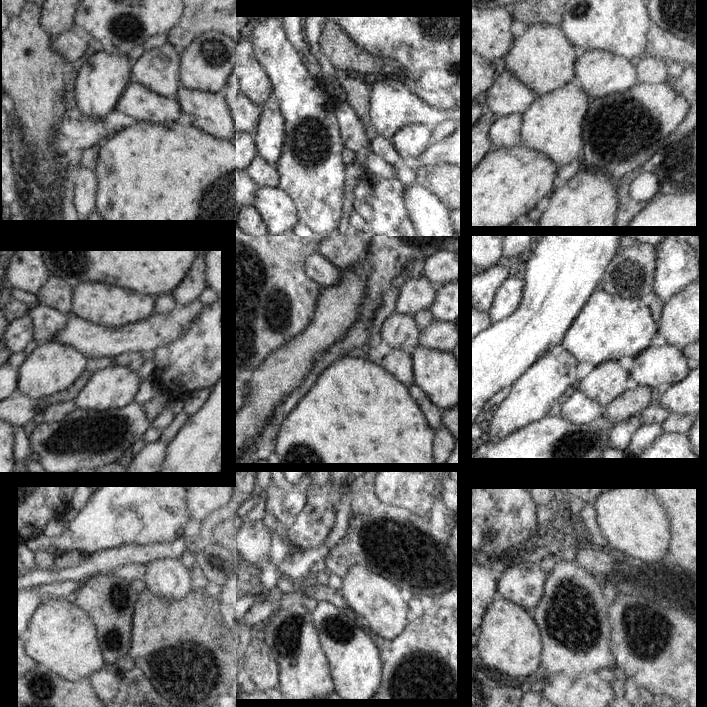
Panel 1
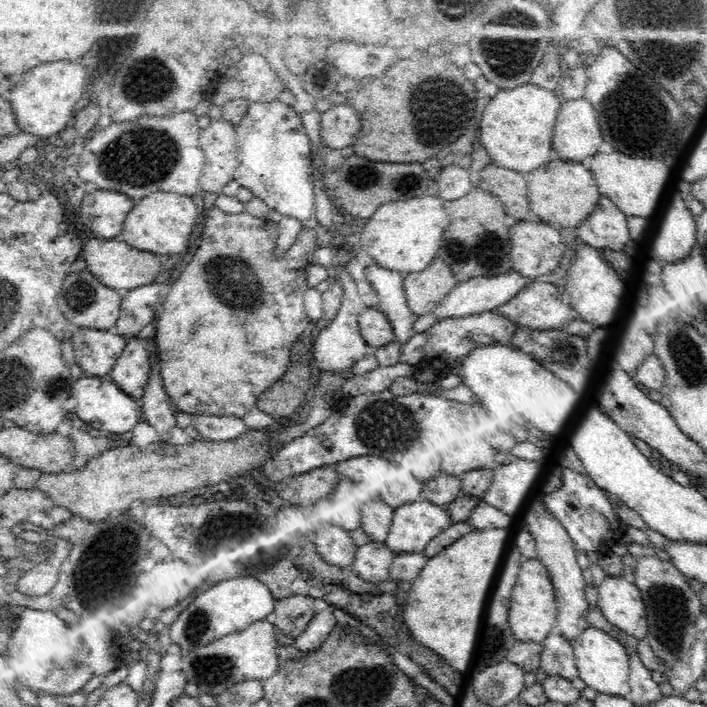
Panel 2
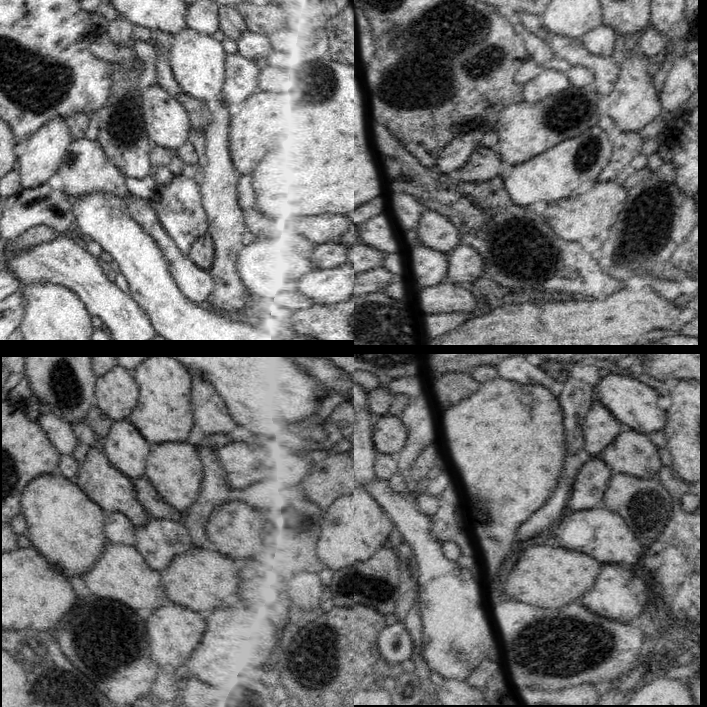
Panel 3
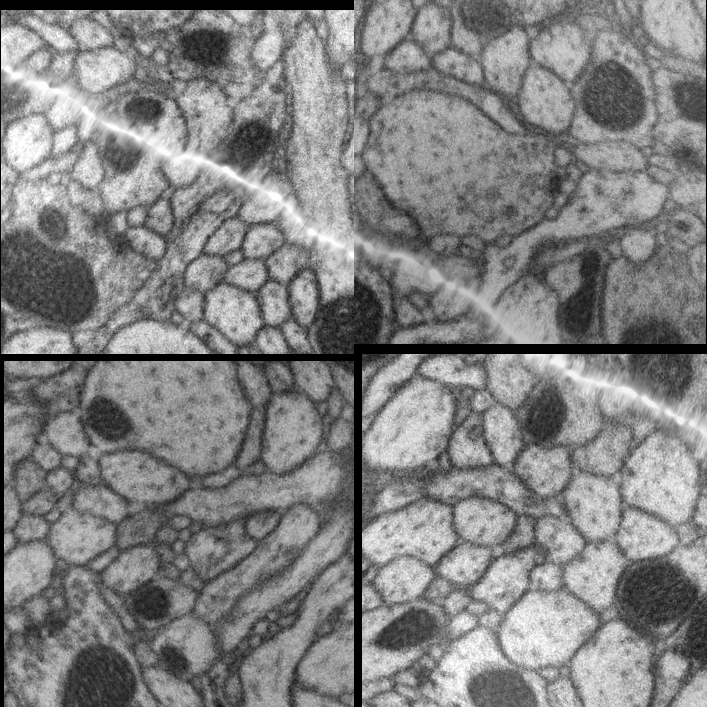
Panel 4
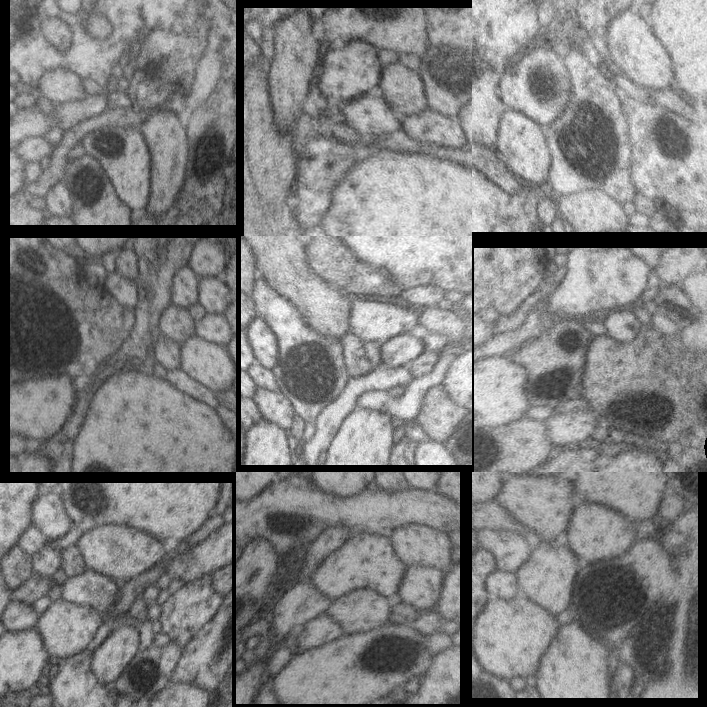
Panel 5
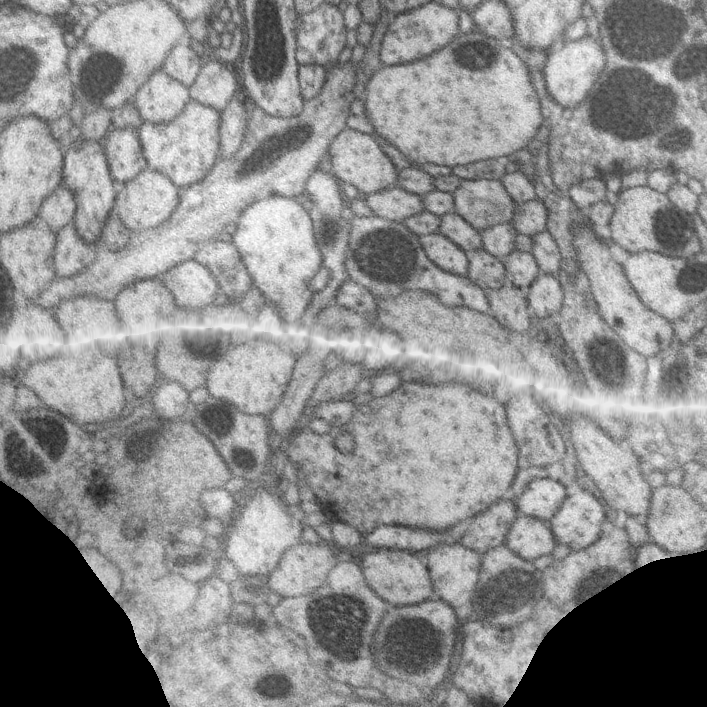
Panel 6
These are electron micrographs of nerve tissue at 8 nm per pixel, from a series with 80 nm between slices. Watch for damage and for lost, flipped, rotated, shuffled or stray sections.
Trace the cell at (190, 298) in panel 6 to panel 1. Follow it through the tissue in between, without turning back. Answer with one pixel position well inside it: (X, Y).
(431, 217)

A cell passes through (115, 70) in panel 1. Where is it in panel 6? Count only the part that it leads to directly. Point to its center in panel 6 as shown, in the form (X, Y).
(576, 524)

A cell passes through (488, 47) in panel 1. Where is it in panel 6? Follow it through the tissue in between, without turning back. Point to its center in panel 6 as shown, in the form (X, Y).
(140, 309)

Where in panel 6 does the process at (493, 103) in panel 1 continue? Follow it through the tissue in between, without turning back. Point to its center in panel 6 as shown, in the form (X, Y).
(70, 254)

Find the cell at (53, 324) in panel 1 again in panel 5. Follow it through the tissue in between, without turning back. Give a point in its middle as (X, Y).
(90, 589)

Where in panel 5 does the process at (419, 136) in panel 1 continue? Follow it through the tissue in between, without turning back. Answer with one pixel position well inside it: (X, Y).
(401, 350)

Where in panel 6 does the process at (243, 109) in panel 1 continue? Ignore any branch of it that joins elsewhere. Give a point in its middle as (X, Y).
(484, 270)

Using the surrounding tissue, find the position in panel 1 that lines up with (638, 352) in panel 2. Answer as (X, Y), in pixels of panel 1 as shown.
(595, 394)

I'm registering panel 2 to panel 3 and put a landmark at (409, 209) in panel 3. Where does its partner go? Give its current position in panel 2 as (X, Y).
(358, 566)

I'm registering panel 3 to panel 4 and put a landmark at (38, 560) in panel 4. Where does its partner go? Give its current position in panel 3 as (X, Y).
(172, 21)

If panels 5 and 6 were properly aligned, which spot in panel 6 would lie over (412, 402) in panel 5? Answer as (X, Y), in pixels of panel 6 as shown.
(267, 319)

